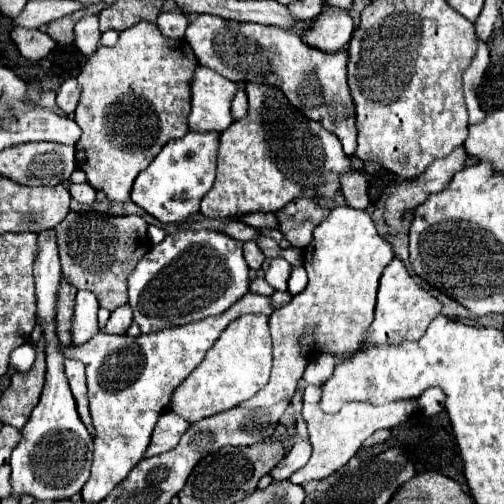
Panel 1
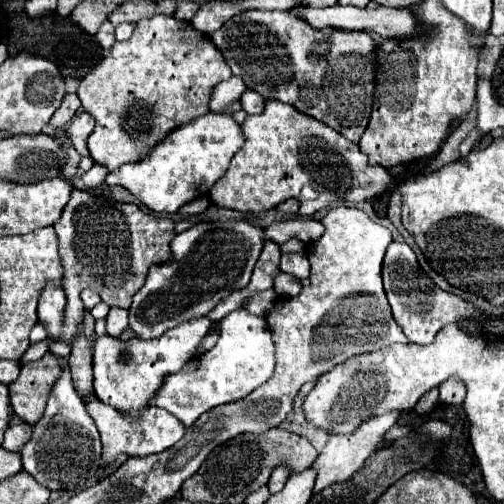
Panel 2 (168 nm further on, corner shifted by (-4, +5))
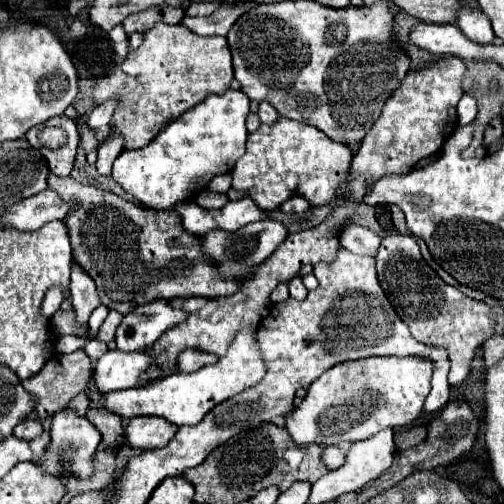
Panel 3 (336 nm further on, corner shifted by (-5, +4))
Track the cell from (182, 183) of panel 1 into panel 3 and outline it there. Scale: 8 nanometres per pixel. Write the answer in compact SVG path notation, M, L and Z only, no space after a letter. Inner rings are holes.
M229 88L225 94L211 94L207 100L173 120L151 144L139 150L123 150L113 164L113 178L139 202L155 210L169 210L177 202L197 196L211 178L231 172L245 152L249 98Z

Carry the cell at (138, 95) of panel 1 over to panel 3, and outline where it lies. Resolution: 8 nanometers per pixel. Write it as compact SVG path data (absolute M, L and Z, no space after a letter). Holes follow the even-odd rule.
M155 24L155 28L145 34L143 44L129 52L127 60L97 84L93 100L95 104L101 104L107 98L117 98L119 106L113 114L111 132L125 138L125 148L143 148L171 120L197 106L209 94L223 94L231 80L231 50L225 38L201 38L181 24Z

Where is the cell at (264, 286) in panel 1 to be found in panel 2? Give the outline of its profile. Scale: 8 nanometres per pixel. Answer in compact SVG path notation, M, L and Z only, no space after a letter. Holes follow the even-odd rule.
M278 273L278 277L274 279L274 291L282 297L294 297L300 293L300 289L302 289L302 285L294 275Z

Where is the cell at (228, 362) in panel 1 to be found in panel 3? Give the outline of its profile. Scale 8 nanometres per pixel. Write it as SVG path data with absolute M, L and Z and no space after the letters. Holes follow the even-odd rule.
M243 328L235 336L235 342L231 344L227 356L223 356L217 364L203 366L201 370L191 372L191 374L177 372L163 380L147 384L143 388L107 392L107 394L101 394L101 402L109 412L115 412L117 416L127 418L127 420L131 416L163 416L165 420L171 420L171 424L175 424L175 426L199 424L211 408L215 408L219 402L251 388L251 386L255 386L263 378L263 374L265 374L265 364L263 364L261 352L257 348L255 330L251 332L249 328Z

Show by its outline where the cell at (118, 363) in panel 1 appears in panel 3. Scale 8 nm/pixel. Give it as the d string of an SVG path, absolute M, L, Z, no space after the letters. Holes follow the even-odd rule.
M111 350L93 368L93 382L99 392L127 390L139 386L139 376L147 372L151 356L147 352Z

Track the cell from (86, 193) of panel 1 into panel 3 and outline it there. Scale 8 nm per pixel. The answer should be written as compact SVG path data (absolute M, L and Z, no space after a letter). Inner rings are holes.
M107 136L101 144L99 144L99 158L97 158L97 172L99 174L111 174L111 166L113 160L123 152L123 140L119 140L119 136Z

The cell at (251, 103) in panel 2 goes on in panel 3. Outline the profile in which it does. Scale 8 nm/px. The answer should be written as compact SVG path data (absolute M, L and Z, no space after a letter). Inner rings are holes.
M267 102L259 104L259 112L257 114L259 114L259 118L261 118L263 124L275 124L275 120L279 118L277 110L271 104L267 104Z

